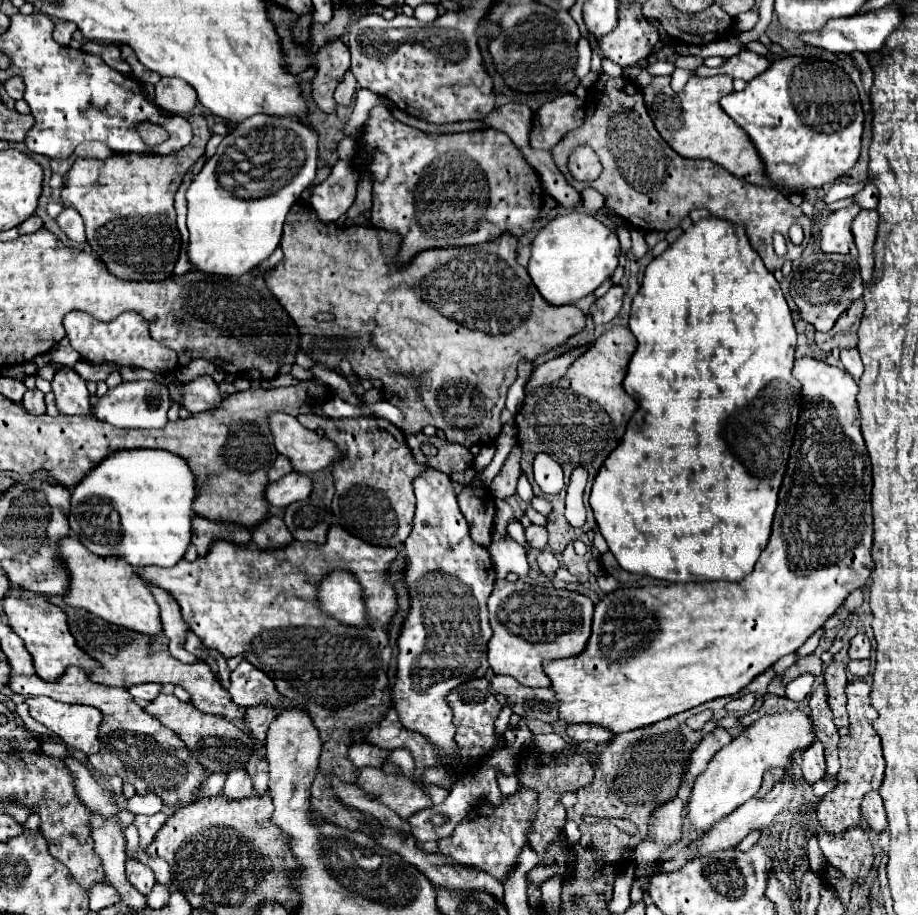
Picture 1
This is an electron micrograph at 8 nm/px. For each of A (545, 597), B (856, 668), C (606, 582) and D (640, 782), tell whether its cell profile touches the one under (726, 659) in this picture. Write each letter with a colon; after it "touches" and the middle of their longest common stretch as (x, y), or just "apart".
A: touches (569, 656)
B: apart
C: touches (612, 592)
D: touches (679, 712)

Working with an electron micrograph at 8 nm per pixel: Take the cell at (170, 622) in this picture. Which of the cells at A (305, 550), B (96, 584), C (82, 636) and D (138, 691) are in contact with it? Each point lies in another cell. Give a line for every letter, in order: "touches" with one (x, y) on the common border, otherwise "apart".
A: touches (176, 604)
B: touches (159, 609)
C: touches (175, 656)
D: apart

